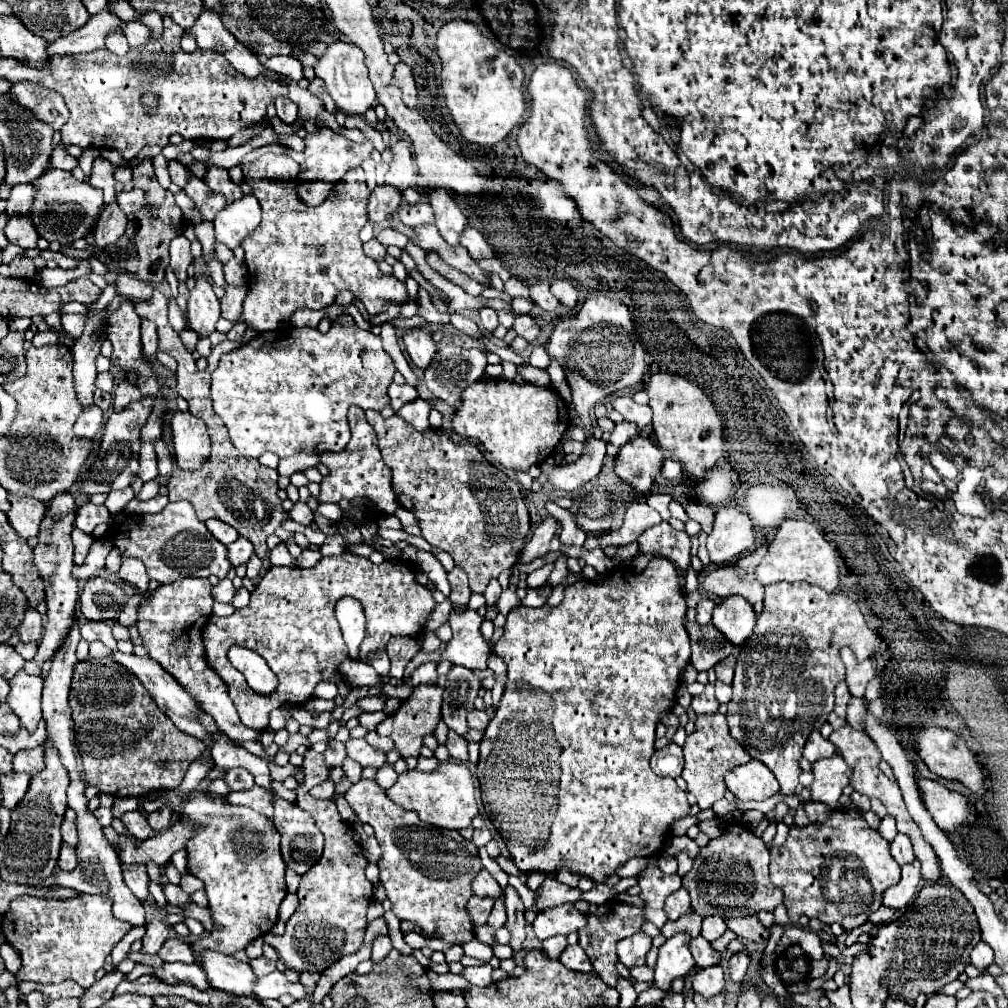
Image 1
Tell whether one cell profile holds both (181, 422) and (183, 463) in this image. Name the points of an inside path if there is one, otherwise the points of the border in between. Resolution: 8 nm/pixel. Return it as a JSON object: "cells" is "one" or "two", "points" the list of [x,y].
{"cells":"one","points":[[184,443]]}

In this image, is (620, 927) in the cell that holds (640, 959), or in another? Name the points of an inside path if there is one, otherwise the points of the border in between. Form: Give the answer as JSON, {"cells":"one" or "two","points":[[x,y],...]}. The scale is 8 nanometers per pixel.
{"cells":"two","points":[[619,961],[619,959],[617,958],[618,941],[621,941],[626,937],[631,937],[632,935],[639,933],[641,930]]}

